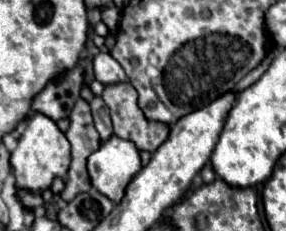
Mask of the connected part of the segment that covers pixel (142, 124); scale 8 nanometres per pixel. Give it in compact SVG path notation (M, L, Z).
M131 83L107 85L101 97L111 111L115 135L133 141L139 151L153 153L169 137L169 125L145 119L137 103L137 91Z

